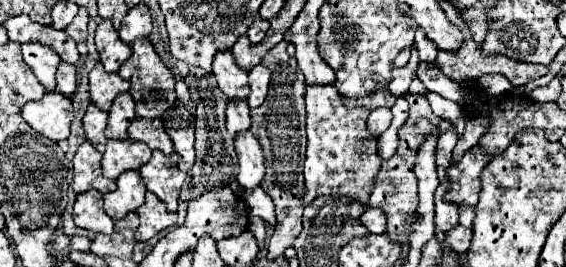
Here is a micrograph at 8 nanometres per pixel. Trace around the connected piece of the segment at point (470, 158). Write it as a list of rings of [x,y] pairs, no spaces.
[[[478,146],[470,148],[460,162],[450,164],[450,192],[446,200],[454,204],[478,204],[480,194],[480,172],[490,162],[490,156],[482,154]]]

